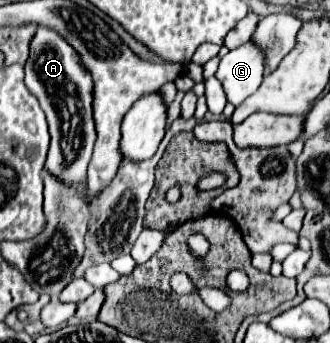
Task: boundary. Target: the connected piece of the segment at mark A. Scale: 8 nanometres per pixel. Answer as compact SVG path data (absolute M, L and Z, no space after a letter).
M38 27L26 61L26 87L38 99L50 127L50 149L46 169L68 185L82 191L86 167L92 155L96 131L92 119L92 77L84 69L80 55L50 29Z

